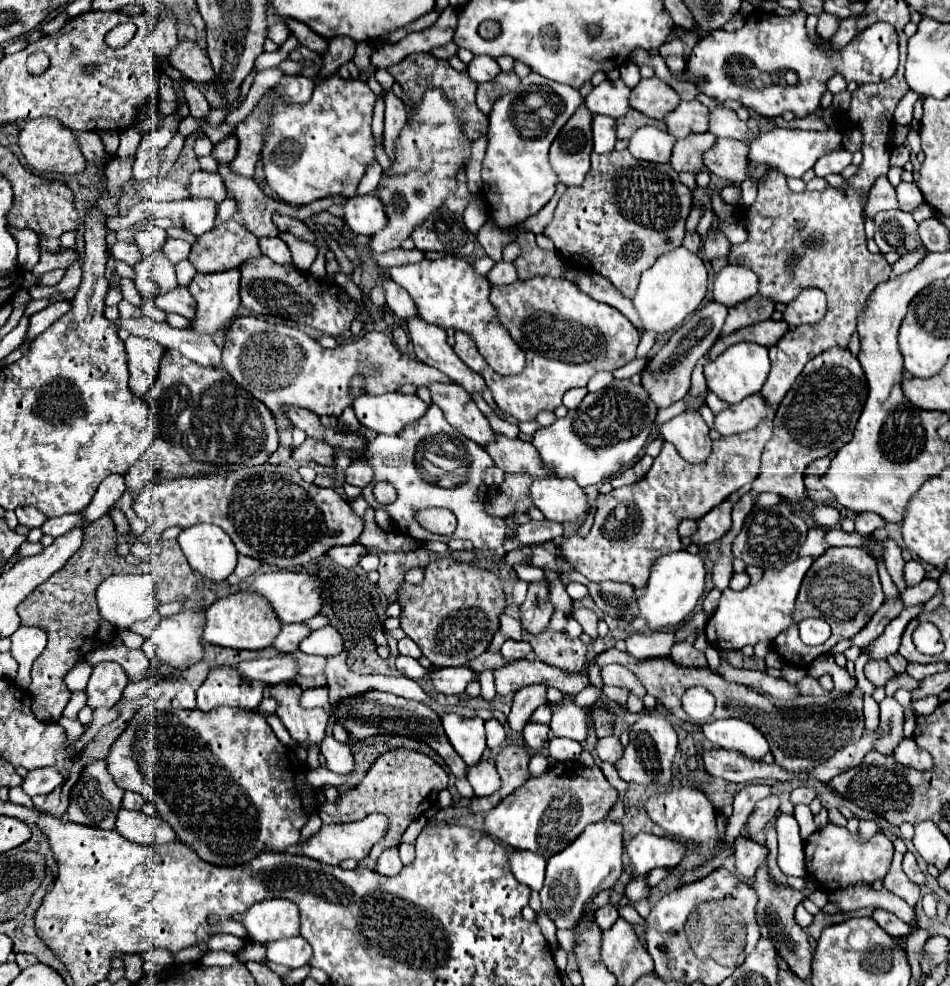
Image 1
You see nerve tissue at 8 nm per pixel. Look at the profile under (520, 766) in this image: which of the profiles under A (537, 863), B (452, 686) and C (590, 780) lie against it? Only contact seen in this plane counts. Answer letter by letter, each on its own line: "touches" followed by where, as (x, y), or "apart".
A: apart
B: apart
C: touches (521, 785)

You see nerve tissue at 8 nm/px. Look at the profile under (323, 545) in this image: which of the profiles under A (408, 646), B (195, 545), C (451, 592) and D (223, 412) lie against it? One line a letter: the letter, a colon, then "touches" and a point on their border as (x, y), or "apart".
A: apart
B: touches (218, 527)
C: apart
D: touches (193, 475)

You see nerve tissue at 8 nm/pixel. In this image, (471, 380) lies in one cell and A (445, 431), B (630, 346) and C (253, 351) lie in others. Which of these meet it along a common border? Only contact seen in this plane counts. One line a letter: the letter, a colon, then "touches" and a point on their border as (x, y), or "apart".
A: apart
B: touches (468, 366)
C: touches (432, 366)

